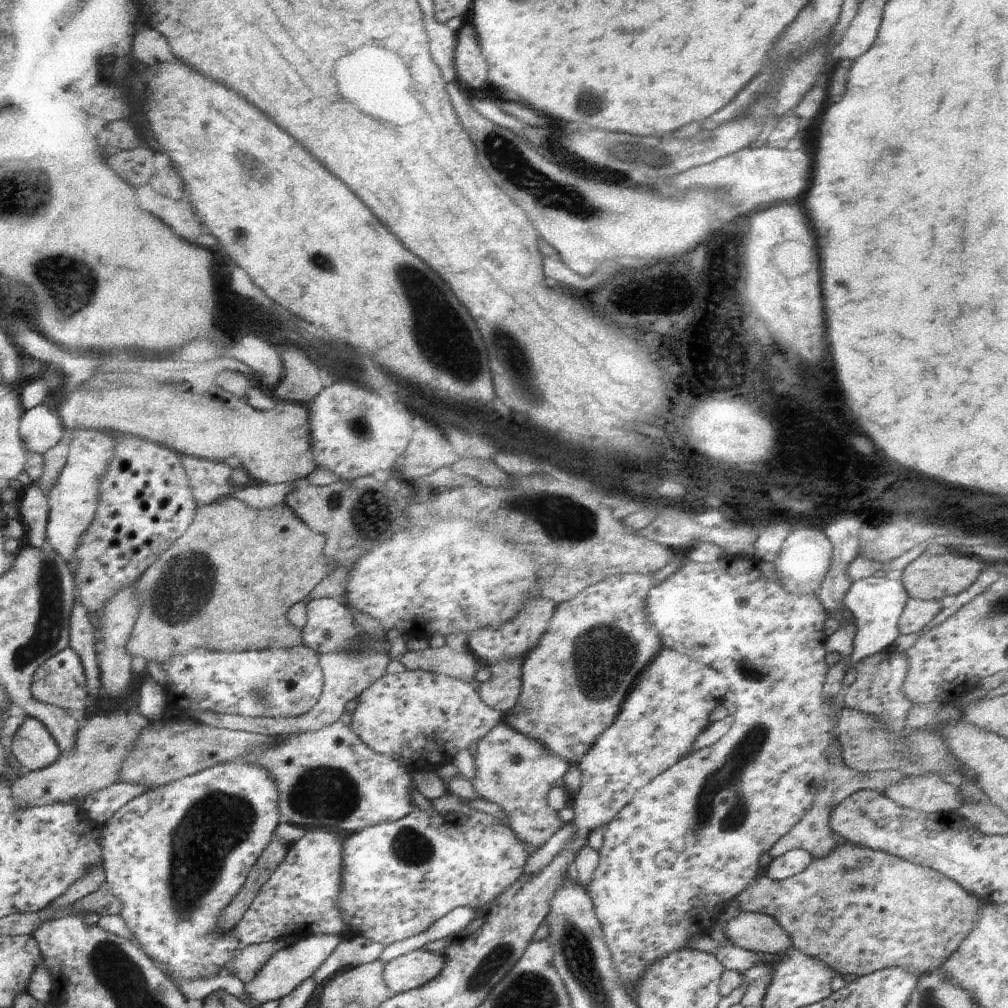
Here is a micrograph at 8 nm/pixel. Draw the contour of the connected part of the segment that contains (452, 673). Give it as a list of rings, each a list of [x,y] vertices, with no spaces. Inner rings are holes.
[[[446,643],[440,648],[430,646],[418,652],[406,651],[404,656],[400,656],[400,662],[404,664],[405,669],[442,674],[468,683],[475,679],[480,668],[485,665],[470,652],[468,646],[458,650]]]

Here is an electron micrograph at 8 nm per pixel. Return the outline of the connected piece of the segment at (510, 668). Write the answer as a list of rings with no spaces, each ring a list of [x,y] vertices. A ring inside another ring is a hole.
[[[502,660],[489,666],[490,680],[480,683],[478,695],[488,708],[504,714],[516,706],[522,689],[523,660]]]

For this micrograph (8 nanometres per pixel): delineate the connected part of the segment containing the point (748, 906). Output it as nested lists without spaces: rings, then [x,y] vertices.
[[[843,840],[828,856],[813,858],[800,874],[780,881],[765,875],[757,876],[733,900],[742,911],[772,916],[792,940],[792,947],[802,954],[824,962],[840,975],[857,977],[894,966],[922,973],[940,969],[946,958],[974,930],[984,906],[984,902],[940,872]]]

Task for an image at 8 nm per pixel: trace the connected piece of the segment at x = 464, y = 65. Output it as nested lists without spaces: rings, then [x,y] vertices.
[[[463,24],[457,33],[455,69],[458,78],[478,90],[487,84],[488,65],[484,60],[477,30],[473,24]]]

